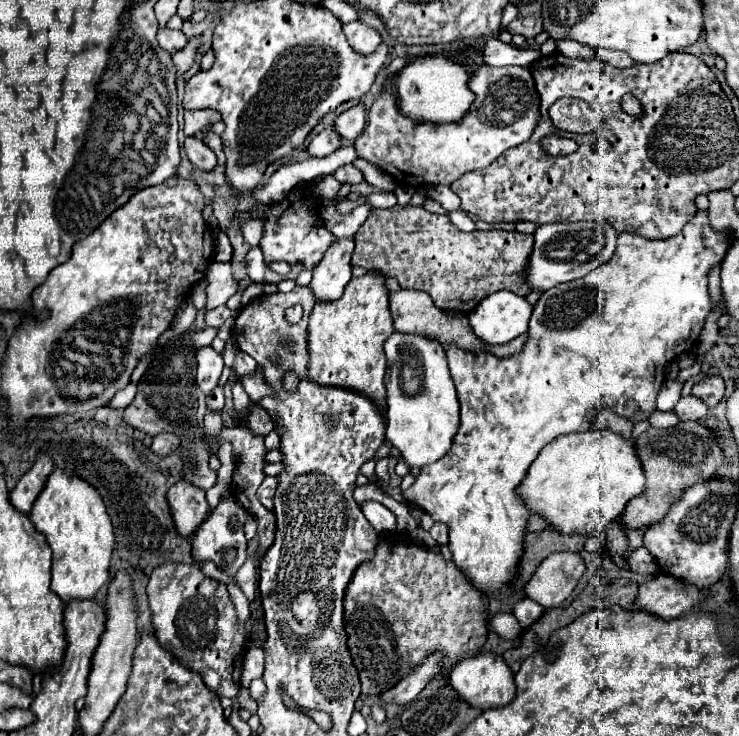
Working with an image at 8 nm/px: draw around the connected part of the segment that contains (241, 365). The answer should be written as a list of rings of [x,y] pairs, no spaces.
[[[236,352],[236,360],[234,360],[234,364],[232,364],[234,380],[238,382],[242,376],[248,376],[248,374],[256,372],[256,366],[258,366],[258,364],[256,364],[248,354],[244,354],[244,352]]]

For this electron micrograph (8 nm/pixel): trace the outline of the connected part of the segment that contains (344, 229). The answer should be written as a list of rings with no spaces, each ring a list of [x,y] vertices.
[[[331,201],[320,211],[320,216],[326,222],[326,228],[338,236],[338,238],[354,238],[358,232],[358,226],[368,218],[372,206],[370,204],[360,204],[356,206],[350,214],[340,214],[335,202]]]

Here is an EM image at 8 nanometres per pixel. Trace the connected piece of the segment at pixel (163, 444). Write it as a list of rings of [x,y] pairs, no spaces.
[[[160,434],[160,436],[154,438],[150,450],[152,450],[156,456],[170,456],[172,452],[176,452],[178,444],[180,444],[178,436],[174,436],[174,434]]]

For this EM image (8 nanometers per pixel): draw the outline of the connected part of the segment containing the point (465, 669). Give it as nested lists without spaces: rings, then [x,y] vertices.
[[[478,652],[476,656],[468,656],[460,660],[450,672],[450,684],[468,704],[472,704],[474,708],[482,708],[482,710],[506,706],[516,694],[512,670],[508,668],[502,656],[492,654],[492,652]]]

